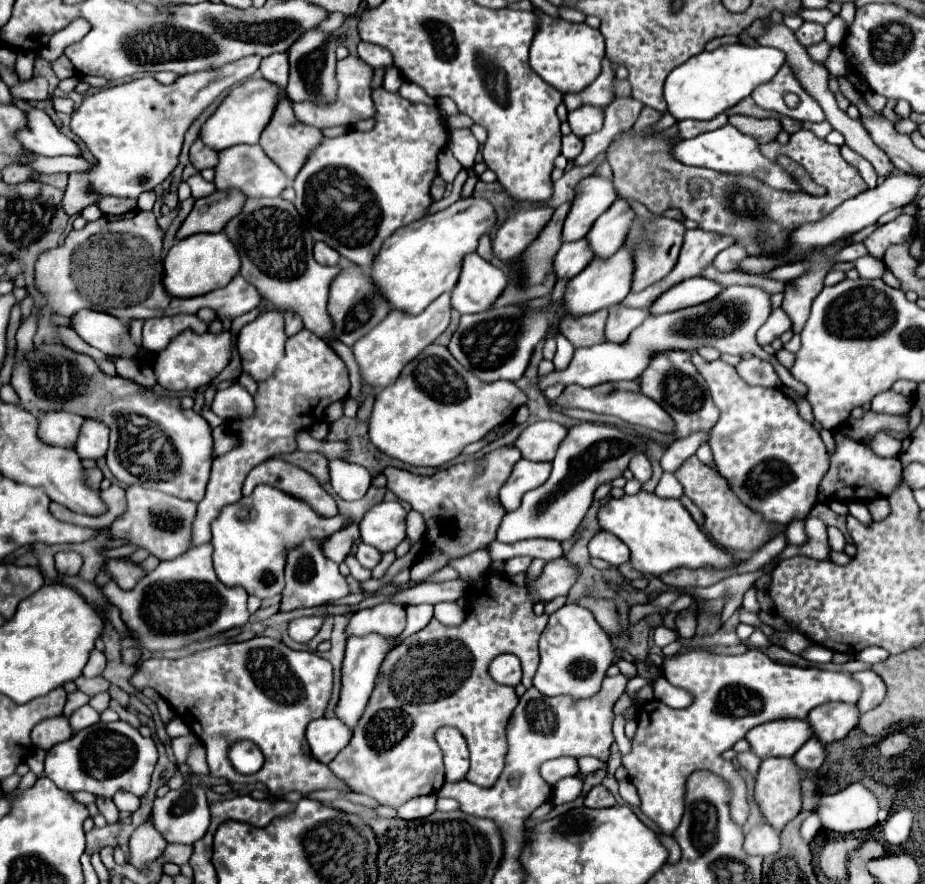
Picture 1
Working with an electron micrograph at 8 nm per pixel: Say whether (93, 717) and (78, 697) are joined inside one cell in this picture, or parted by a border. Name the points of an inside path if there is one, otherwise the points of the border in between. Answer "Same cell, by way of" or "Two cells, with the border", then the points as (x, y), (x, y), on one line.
Two cells, with the border (69, 719), (73, 715), (73, 712), (76, 712), (77, 710), (79, 710), (79, 708), (88, 705)

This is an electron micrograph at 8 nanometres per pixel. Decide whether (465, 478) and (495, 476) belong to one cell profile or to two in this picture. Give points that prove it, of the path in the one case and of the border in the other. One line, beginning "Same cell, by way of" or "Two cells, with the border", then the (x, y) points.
Same cell, by way of (480, 482)

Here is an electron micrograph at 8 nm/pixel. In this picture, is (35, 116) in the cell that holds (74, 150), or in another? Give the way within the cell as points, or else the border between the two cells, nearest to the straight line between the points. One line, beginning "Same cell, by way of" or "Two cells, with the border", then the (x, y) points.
Same cell, by way of (48, 141)

